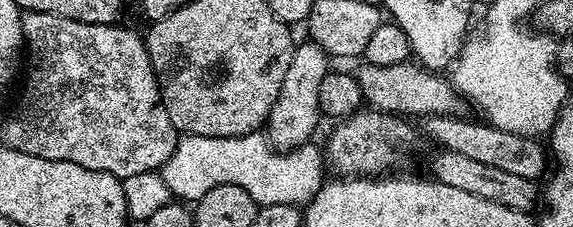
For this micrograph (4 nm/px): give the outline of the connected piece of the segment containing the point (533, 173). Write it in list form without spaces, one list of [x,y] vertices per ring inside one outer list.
[[[428,114],[422,119],[423,130],[436,143],[436,147],[449,152],[461,152],[461,156],[469,156],[480,164],[489,164],[492,168],[501,168],[505,172],[514,172],[517,176],[525,176],[532,180],[544,177],[543,169],[548,169],[549,154],[542,141],[526,138],[513,132],[505,132],[496,126],[487,125],[486,121],[470,122],[464,116],[452,114]]]

